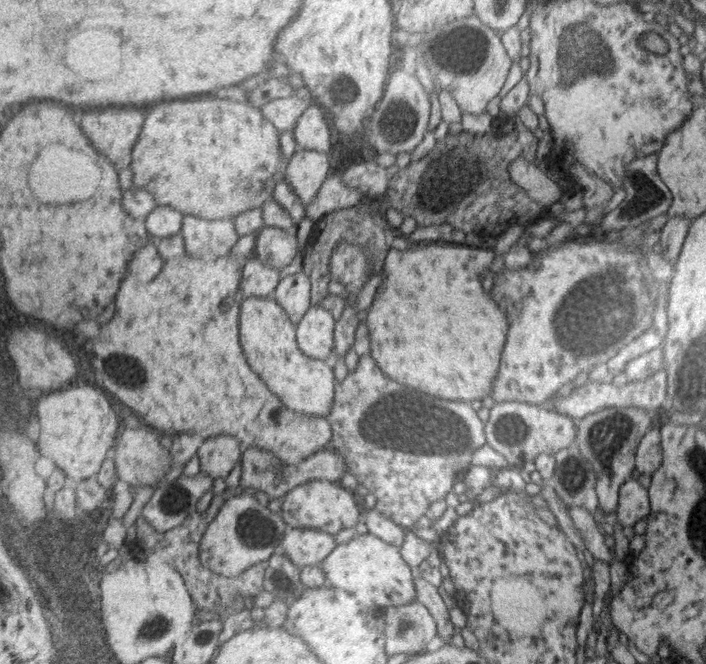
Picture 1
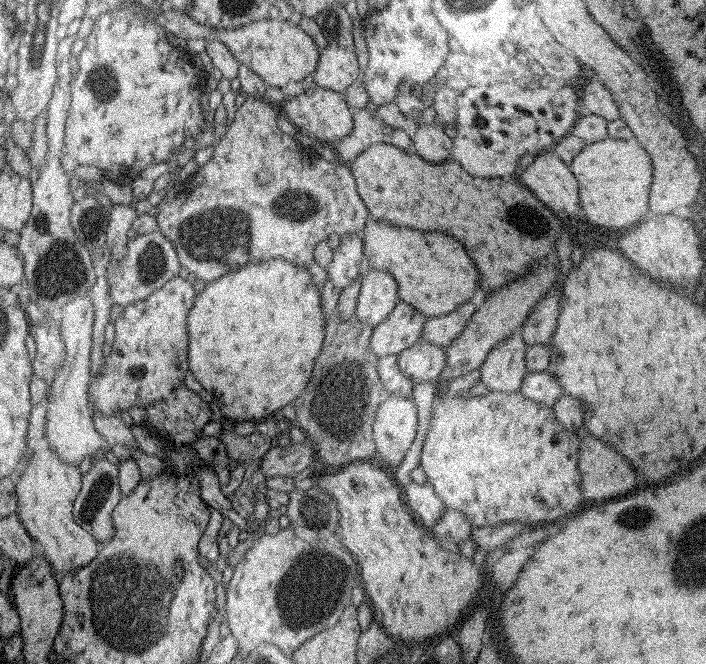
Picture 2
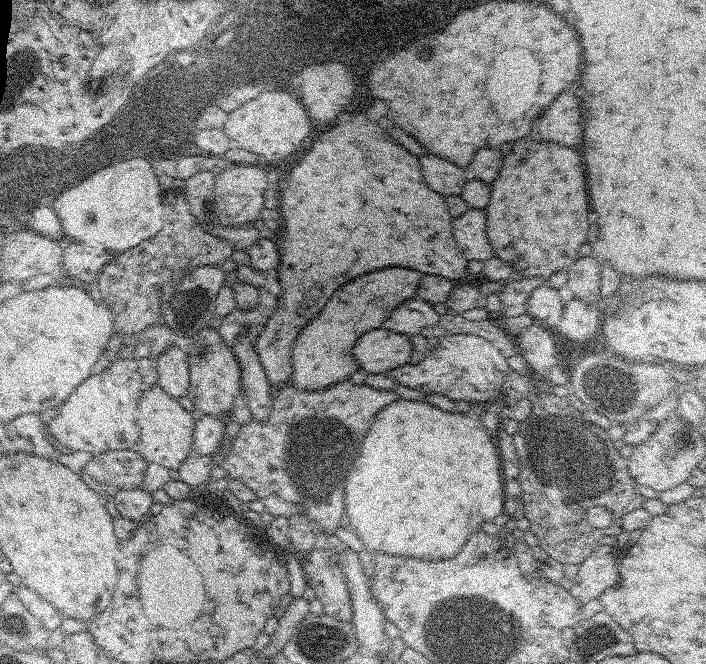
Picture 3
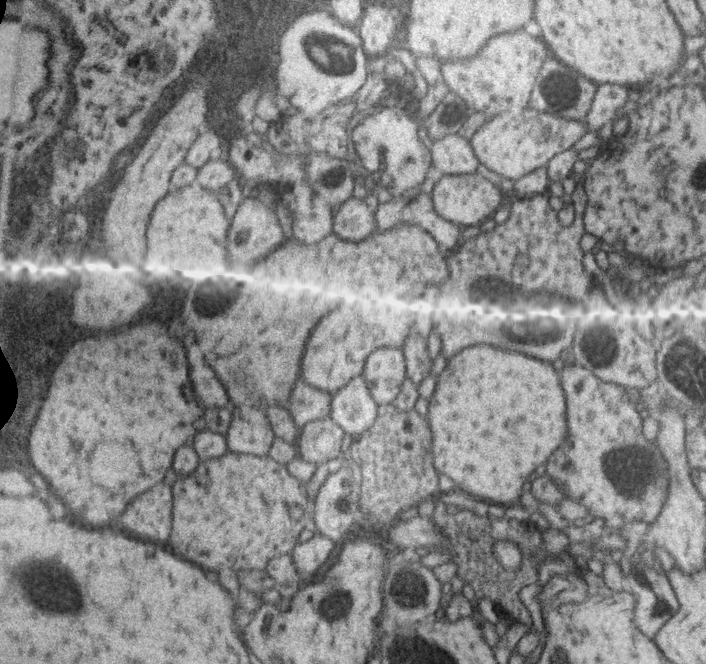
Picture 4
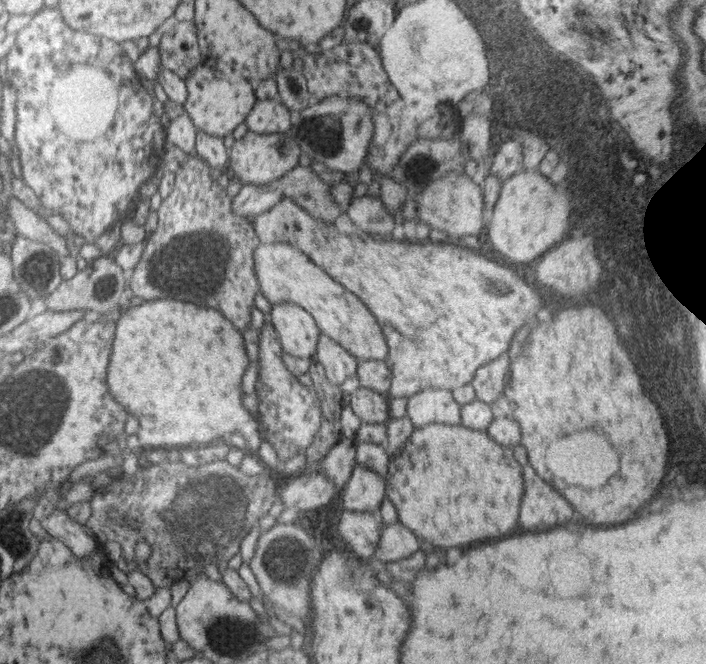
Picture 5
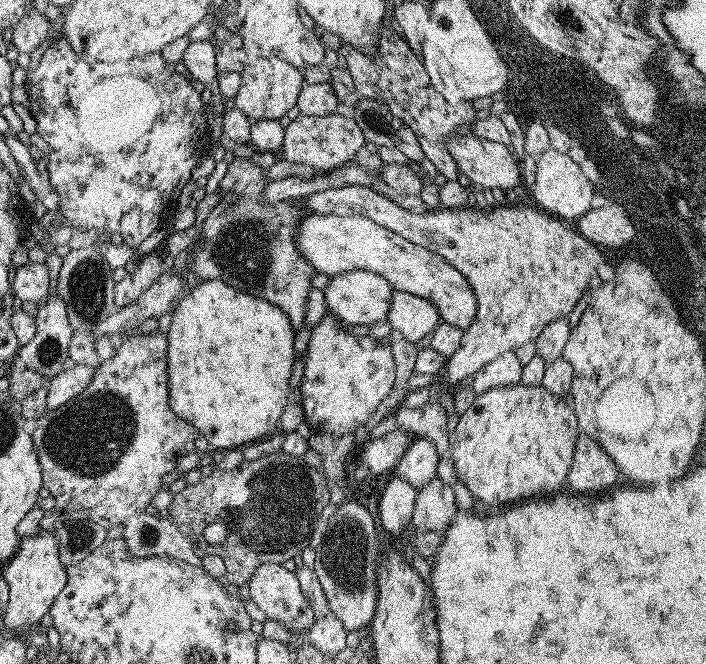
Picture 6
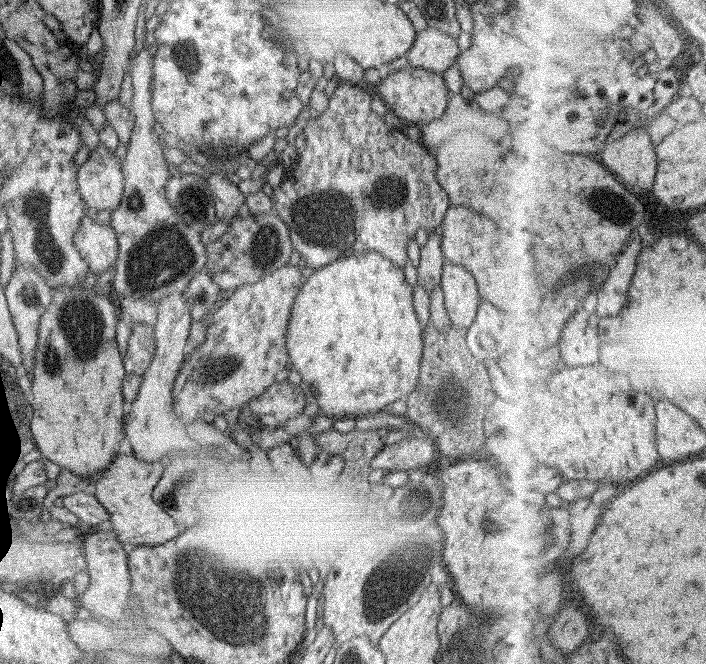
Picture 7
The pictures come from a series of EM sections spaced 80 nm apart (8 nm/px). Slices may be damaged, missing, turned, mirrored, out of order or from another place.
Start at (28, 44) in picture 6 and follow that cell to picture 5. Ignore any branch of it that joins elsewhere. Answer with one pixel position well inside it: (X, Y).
(30, 0)

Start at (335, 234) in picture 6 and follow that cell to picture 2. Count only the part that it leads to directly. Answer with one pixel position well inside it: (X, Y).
(434, 272)

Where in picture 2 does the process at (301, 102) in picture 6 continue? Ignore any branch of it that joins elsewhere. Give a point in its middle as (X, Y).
(337, 67)

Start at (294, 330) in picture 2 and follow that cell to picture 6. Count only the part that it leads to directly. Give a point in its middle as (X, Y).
(228, 362)

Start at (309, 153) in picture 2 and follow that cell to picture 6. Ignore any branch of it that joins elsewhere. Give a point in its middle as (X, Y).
(252, 244)

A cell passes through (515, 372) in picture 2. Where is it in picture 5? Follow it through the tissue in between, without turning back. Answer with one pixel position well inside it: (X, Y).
(436, 405)

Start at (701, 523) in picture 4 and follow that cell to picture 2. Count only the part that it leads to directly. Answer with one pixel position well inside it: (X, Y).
(71, 432)

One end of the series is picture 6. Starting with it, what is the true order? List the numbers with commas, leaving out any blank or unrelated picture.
6, 3, 5, 1, 4, 7, 2

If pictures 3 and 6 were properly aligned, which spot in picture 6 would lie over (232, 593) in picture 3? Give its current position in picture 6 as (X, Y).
(122, 180)

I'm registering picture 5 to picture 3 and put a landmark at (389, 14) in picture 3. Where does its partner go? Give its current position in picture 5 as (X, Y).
(648, 321)

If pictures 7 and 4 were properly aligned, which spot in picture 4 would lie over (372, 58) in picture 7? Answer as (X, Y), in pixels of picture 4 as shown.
(509, 164)

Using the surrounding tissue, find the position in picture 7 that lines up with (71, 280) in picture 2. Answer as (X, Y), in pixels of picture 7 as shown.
(178, 261)

